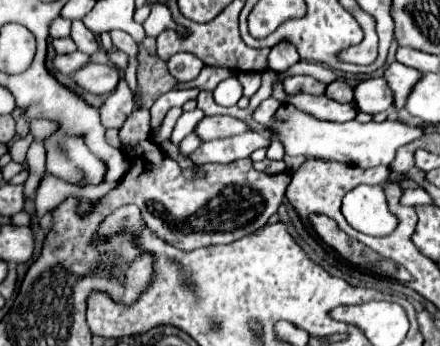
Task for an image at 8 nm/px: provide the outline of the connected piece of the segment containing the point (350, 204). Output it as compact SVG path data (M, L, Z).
M361 185L343 199L343 215L351 227L361 233L381 237L397 229L398 219L389 212L381 187Z

